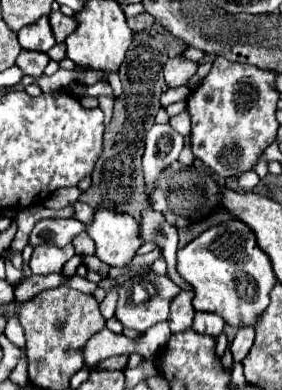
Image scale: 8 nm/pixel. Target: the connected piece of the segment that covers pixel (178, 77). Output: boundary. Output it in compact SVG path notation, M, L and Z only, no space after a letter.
M174 57L172 61L168 61L164 65L164 79L170 87L180 87L186 85L186 81L196 73L198 63L182 59L182 57Z

